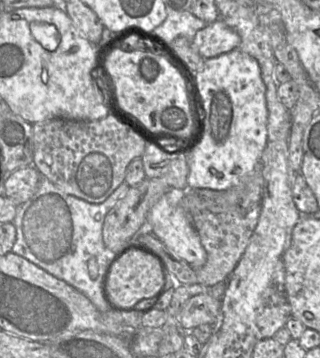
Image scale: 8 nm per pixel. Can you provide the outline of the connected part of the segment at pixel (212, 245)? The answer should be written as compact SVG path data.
M260 204L252 206L249 210L243 210L240 207L240 209L229 210L225 213L202 211L200 213L190 214L192 223L207 252L205 264L199 268L194 268L196 270L198 284L212 287L215 284L228 280L249 244L259 216Z

